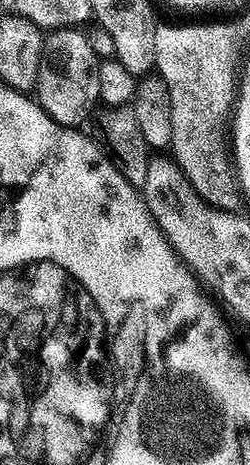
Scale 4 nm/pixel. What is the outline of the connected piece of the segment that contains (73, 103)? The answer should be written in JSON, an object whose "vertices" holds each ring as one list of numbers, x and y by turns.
{"vertices":[[80,29,53,30,44,40,44,58,40,61,40,72,36,78,34,98,41,109,58,125,79,128,80,123,89,122,90,116,97,110,100,94,98,93,98,58,91,48,89,36]]}

